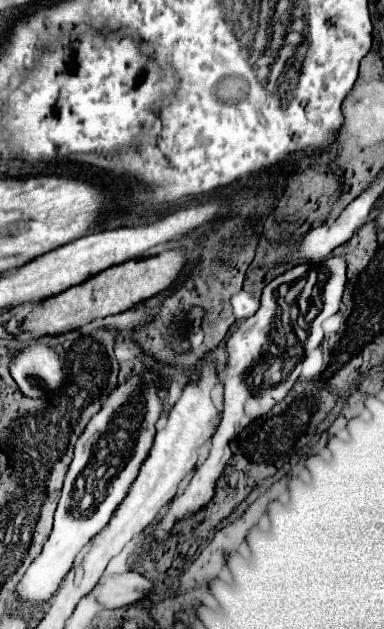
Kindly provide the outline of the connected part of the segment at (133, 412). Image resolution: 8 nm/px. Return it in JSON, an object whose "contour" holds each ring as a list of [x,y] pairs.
{"contour":[[[134,376],[126,384],[114,388],[106,406],[88,422],[84,434],[76,442],[74,460],[64,480],[62,498],[54,516],[54,530],[44,544],[42,554],[30,564],[16,588],[18,602],[44,604],[44,600],[50,600],[80,548],[108,524],[150,452],[156,434],[154,424],[160,418],[160,412],[160,388],[152,380]]]}

